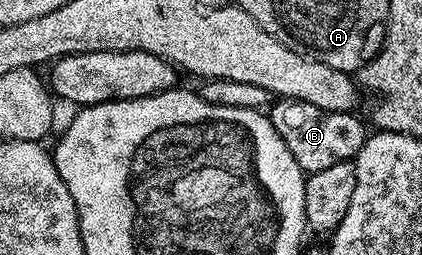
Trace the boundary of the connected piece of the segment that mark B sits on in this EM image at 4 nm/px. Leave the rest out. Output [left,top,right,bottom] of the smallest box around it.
[269,98,369,173]

